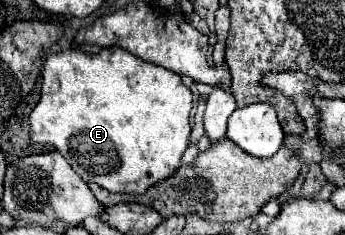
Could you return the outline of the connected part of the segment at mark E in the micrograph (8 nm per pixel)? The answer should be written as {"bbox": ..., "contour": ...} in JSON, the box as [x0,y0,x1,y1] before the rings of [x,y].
{"bbox":[29,47,191,193],"contour":[[[107,47],[97,55],[85,55],[79,49],[67,49],[55,55],[49,55],[47,61],[43,63],[43,85],[41,85],[41,99],[35,105],[35,109],[29,115],[29,125],[31,125],[31,141],[35,143],[49,143],[53,145],[67,161],[69,165],[79,173],[81,179],[85,179],[87,183],[93,181],[97,185],[101,185],[103,189],[111,191],[111,193],[145,193],[147,189],[151,189],[155,183],[171,177],[175,173],[175,169],[181,165],[181,155],[183,151],[189,147],[189,135],[191,135],[191,125],[189,125],[189,111],[191,111],[191,91],[183,85],[181,77],[165,67],[147,63],[135,55],[131,55],[125,49],[119,47]]]}

